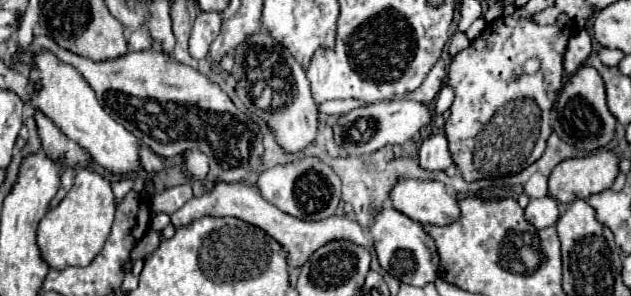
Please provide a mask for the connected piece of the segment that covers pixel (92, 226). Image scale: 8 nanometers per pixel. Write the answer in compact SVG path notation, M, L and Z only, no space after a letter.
M79 167L71 191L55 209L47 211L37 229L37 243L49 267L65 269L69 265L77 267L89 265L95 259L95 255L103 249L109 237L111 223L115 217L115 205L117 203L111 191L111 183L93 169Z

